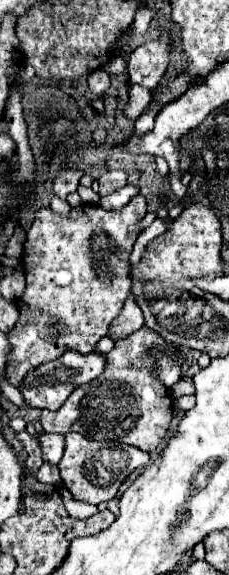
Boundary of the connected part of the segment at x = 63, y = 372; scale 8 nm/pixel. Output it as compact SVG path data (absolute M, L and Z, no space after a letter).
M65 350L59 360L41 364L41 366L35 368L33 372L29 372L29 374L25 376L25 380L21 382L19 390L21 390L21 394L25 396L25 400L27 400L31 406L57 410L57 408L69 398L69 394L71 394L77 386L95 380L95 378L105 370L105 360L107 360L107 356L101 354L101 352L79 354L79 352L73 352L73 350Z

